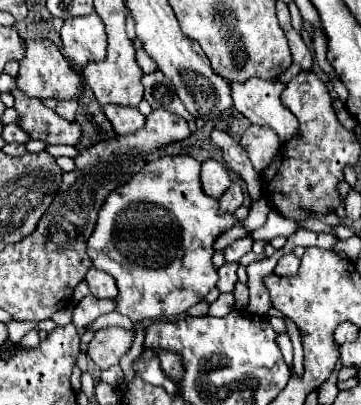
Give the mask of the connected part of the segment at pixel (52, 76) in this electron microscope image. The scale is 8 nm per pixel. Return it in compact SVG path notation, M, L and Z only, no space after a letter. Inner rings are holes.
M35 38L25 42L25 58L19 62L19 74L17 74L17 88L23 90L31 98L57 98L57 100L77 100L83 94L83 78L81 72L77 72L67 58L61 54L61 50L49 40L49 38Z

